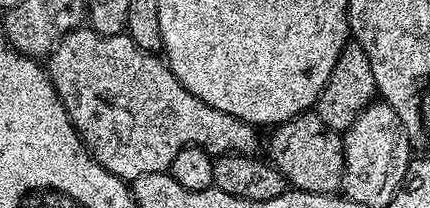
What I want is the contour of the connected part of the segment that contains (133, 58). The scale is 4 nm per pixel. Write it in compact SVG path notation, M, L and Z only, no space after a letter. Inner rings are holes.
M88 26L74 28L50 53L48 71L52 86L90 157L100 162L108 174L116 174L124 181L133 182L144 174L167 171L172 158L193 144L215 158L231 152L248 156L259 151L259 129L255 125L232 118L232 114L224 114L224 110L216 110L208 102L200 102L172 74L161 55L140 50L128 35L101 36Z

